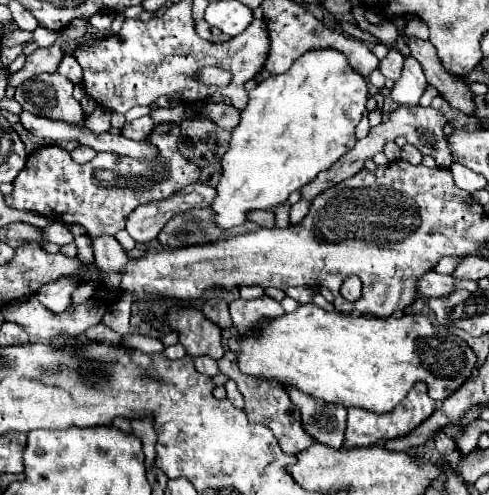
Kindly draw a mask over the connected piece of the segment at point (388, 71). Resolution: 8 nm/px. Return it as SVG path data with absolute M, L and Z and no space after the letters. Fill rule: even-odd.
M389 49L387 57L381 61L379 69L389 81L397 81L401 77L401 69L403 69L403 55L395 49Z

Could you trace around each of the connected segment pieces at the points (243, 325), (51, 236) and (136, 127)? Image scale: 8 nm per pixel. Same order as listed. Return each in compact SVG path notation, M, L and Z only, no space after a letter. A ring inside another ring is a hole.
M263 295L259 299L251 299L251 301L235 299L235 301L231 301L229 309L231 309L233 327L237 329L239 335L247 335L249 331L253 331L257 325L265 323L267 319L285 315L283 307L267 295Z
M51 223L49 227L43 229L43 239L45 243L57 243L57 245L67 245L73 243L73 235L63 223Z
M150 115L143 116L125 125L125 137L133 141L141 141L151 133L155 122Z

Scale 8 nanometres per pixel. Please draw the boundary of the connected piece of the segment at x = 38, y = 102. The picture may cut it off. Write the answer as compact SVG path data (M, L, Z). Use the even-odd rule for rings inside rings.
M43 73L19 85L15 101L33 115L79 125L79 121L83 121L83 109L71 93L73 83L67 77L59 73Z

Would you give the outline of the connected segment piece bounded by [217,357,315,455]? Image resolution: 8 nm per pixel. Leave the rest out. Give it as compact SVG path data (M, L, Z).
M225 357L219 359L217 363L219 363L219 371L237 383L237 387L239 387L239 391L243 395L243 401L245 401L245 413L247 413L249 421L267 425L273 431L273 435L277 437L283 453L297 455L297 453L301 453L303 449L307 449L309 445L315 443L315 441L311 441L311 437L307 437L307 433L303 433L303 427L299 427L299 411L295 409L295 405L287 397L281 383L277 383L273 379L265 379L265 377L245 375L245 373L239 371L235 361L229 361Z

